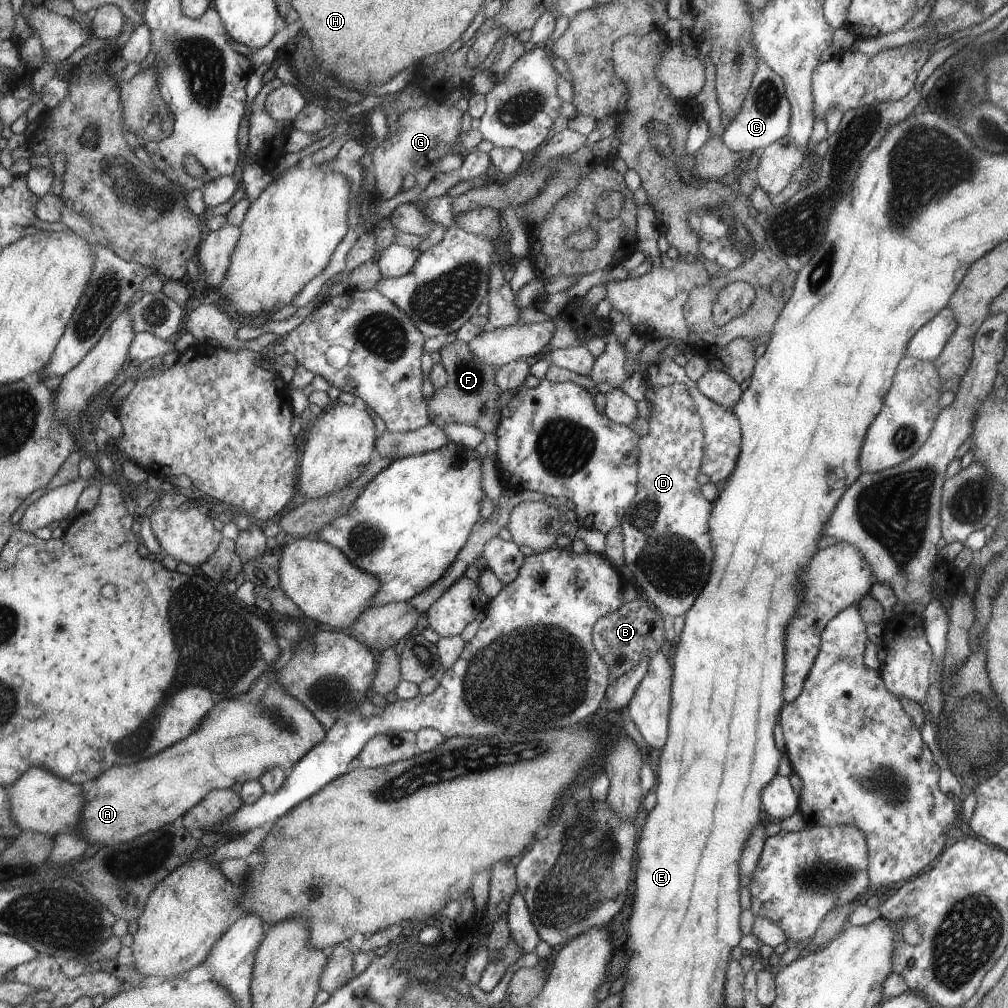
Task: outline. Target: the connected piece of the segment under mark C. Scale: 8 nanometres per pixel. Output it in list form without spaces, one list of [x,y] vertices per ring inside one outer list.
[[[756,58],[756,73],[751,89],[744,100],[743,109],[736,114],[734,122],[725,128],[721,140],[732,153],[755,151],[759,153],[776,140],[788,134],[791,124],[791,107],[785,96],[783,81],[766,65],[766,62]]]

